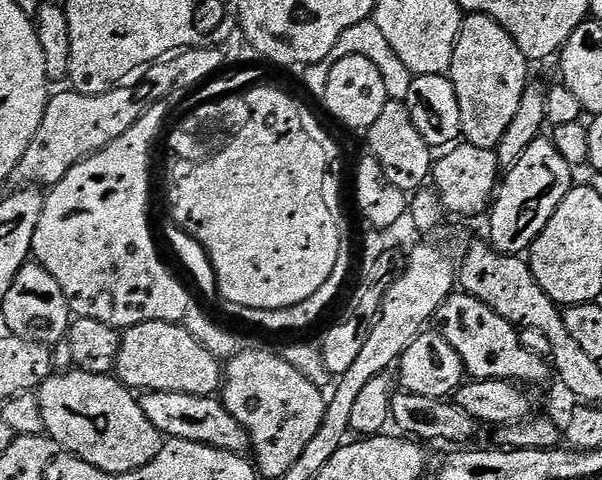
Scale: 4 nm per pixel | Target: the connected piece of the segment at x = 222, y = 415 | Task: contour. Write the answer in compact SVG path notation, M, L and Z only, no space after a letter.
M146 391L139 399L143 413L147 413L147 419L155 429L159 429L162 436L169 439L182 439L183 441L195 441L203 445L218 447L224 451L245 453L250 450L249 434L239 421L228 412L220 398L211 395L188 395L187 393L163 393L162 391Z

